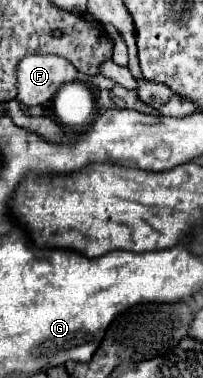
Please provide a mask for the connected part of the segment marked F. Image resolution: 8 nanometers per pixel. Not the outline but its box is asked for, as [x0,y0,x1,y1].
[17,55,77,105]

